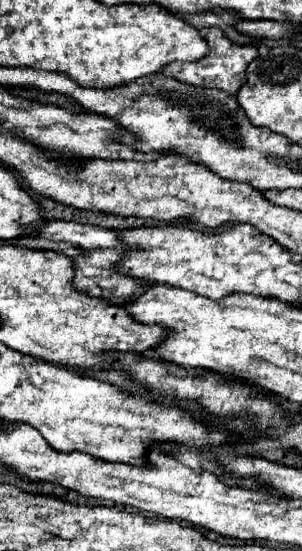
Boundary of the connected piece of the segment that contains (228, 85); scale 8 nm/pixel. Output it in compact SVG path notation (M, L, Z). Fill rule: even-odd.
M209 28L207 34L205 34L205 40L207 40L207 46L211 50L207 56L203 56L197 62L171 62L161 70L161 74L171 76L171 78L175 78L179 82L185 82L185 84L203 86L203 88L219 88L223 92L235 94L247 82L245 70L247 70L249 62L257 56L257 48L255 46L233 44L231 40L227 40L223 36L223 32L219 28Z

